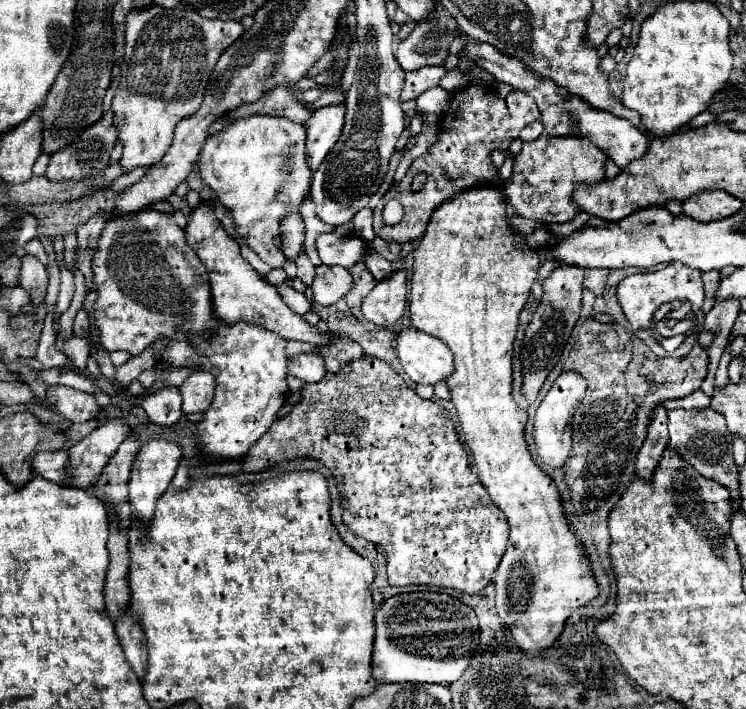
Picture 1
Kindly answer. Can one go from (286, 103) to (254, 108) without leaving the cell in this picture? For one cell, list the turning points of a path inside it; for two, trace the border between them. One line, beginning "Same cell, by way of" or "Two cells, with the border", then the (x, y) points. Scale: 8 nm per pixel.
Same cell, by way of (266, 108)

